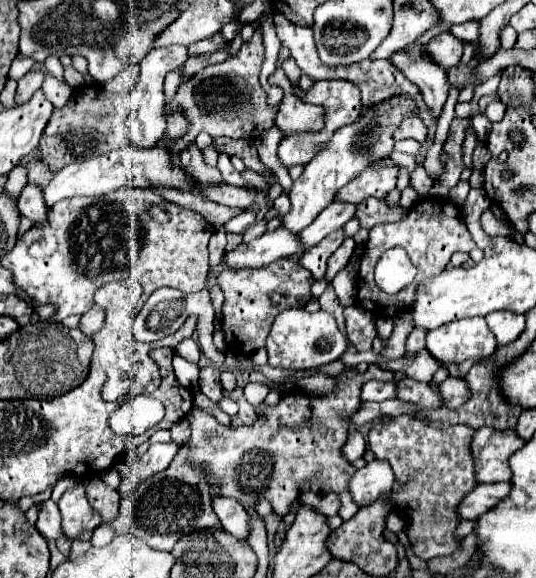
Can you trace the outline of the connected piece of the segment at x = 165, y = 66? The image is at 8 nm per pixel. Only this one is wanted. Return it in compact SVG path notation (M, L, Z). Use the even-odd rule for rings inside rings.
M165 46L165 48L155 48L151 50L143 60L141 60L141 74L137 86L129 92L127 96L127 106L129 106L129 138L131 144L137 148L155 148L159 146L159 140L165 132L165 118L163 118L163 80L165 76L181 66L189 58L185 46Z

